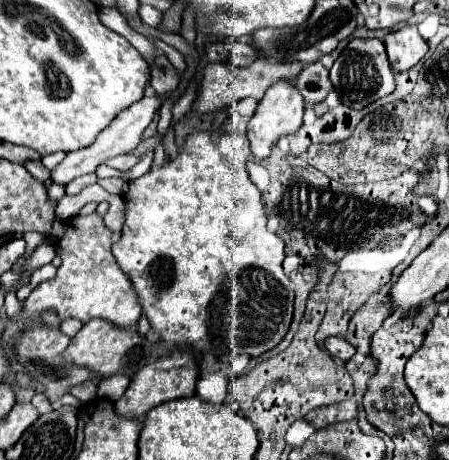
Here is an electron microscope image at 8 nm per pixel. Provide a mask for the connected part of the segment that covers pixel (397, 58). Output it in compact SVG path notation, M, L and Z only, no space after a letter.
M404 25L398 31L390 31L384 39L384 45L394 71L414 67L428 51L428 43L422 39L416 25Z

